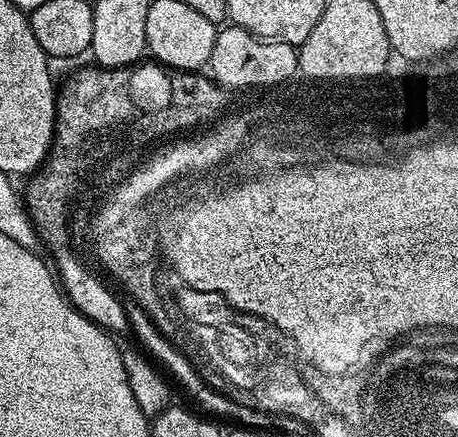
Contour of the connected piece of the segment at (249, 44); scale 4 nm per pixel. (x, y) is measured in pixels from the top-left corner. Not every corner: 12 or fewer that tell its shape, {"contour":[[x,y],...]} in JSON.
{"contour":[[221,28],[207,65],[222,88],[263,88],[299,72],[299,52]]}

